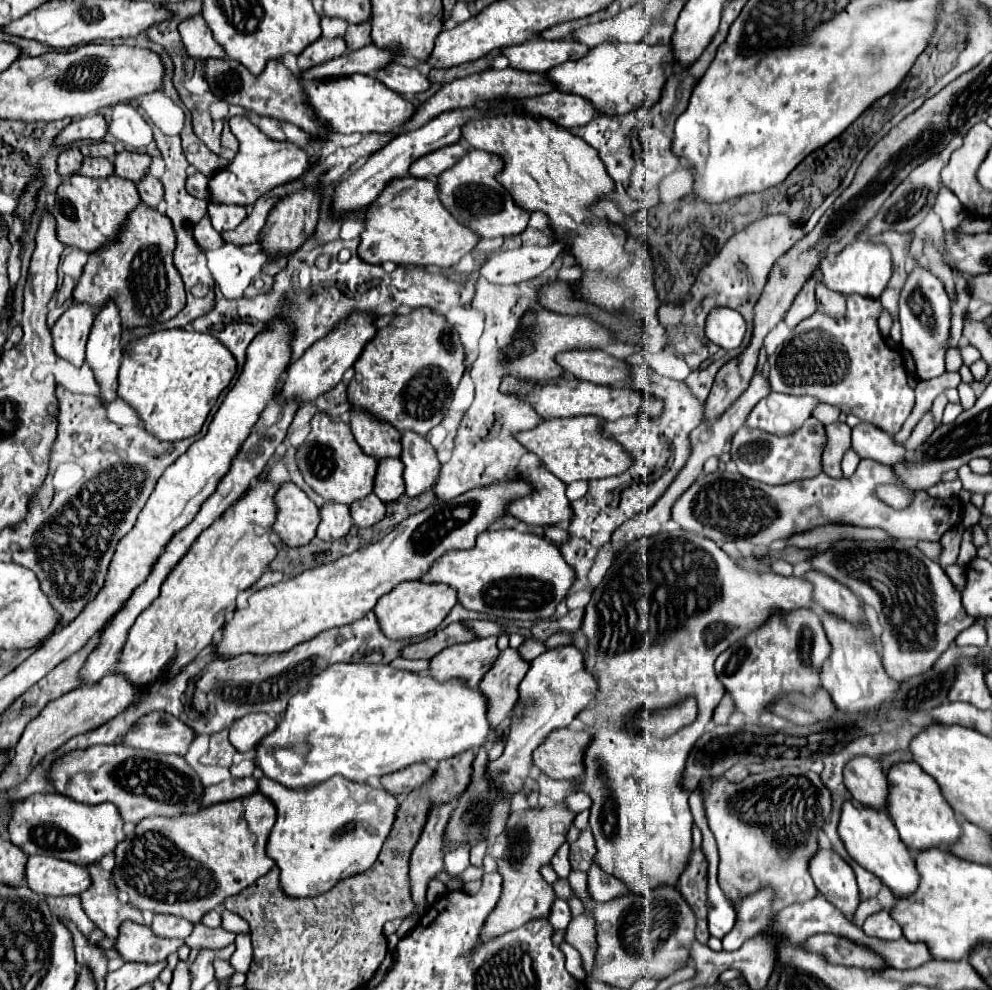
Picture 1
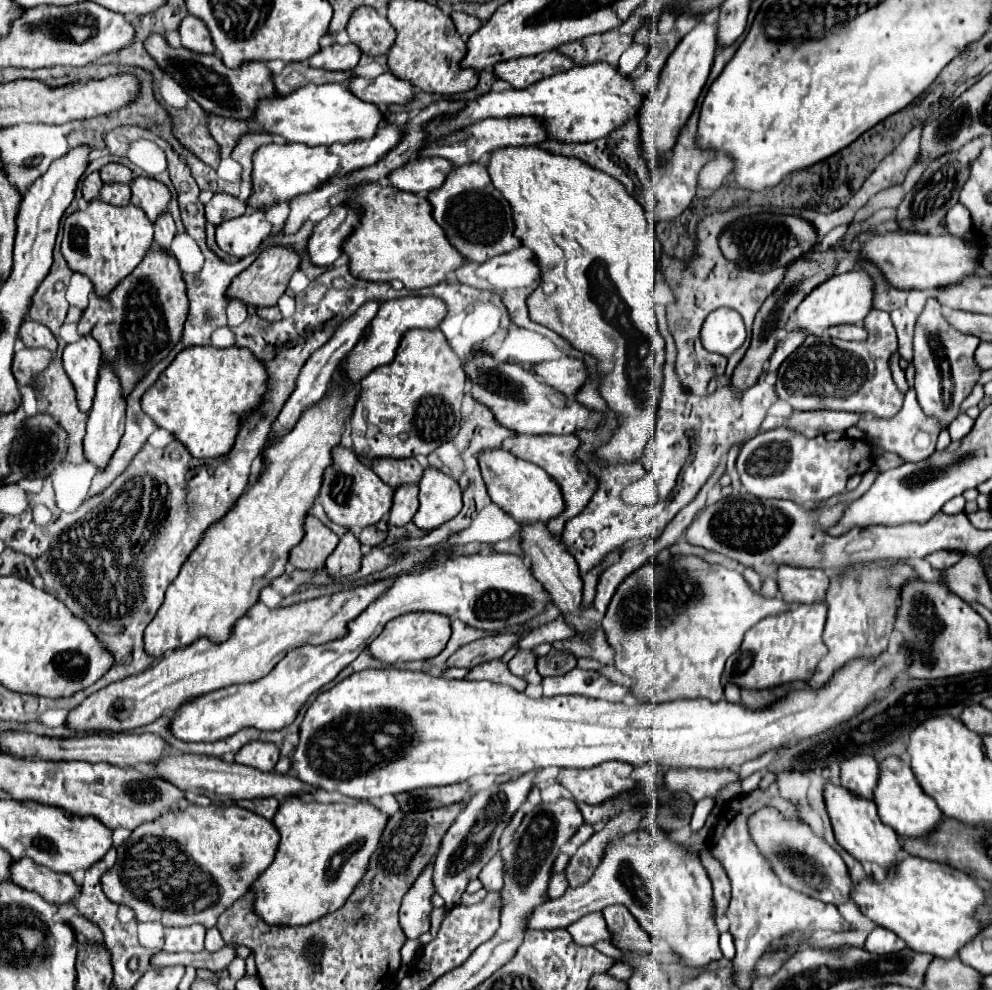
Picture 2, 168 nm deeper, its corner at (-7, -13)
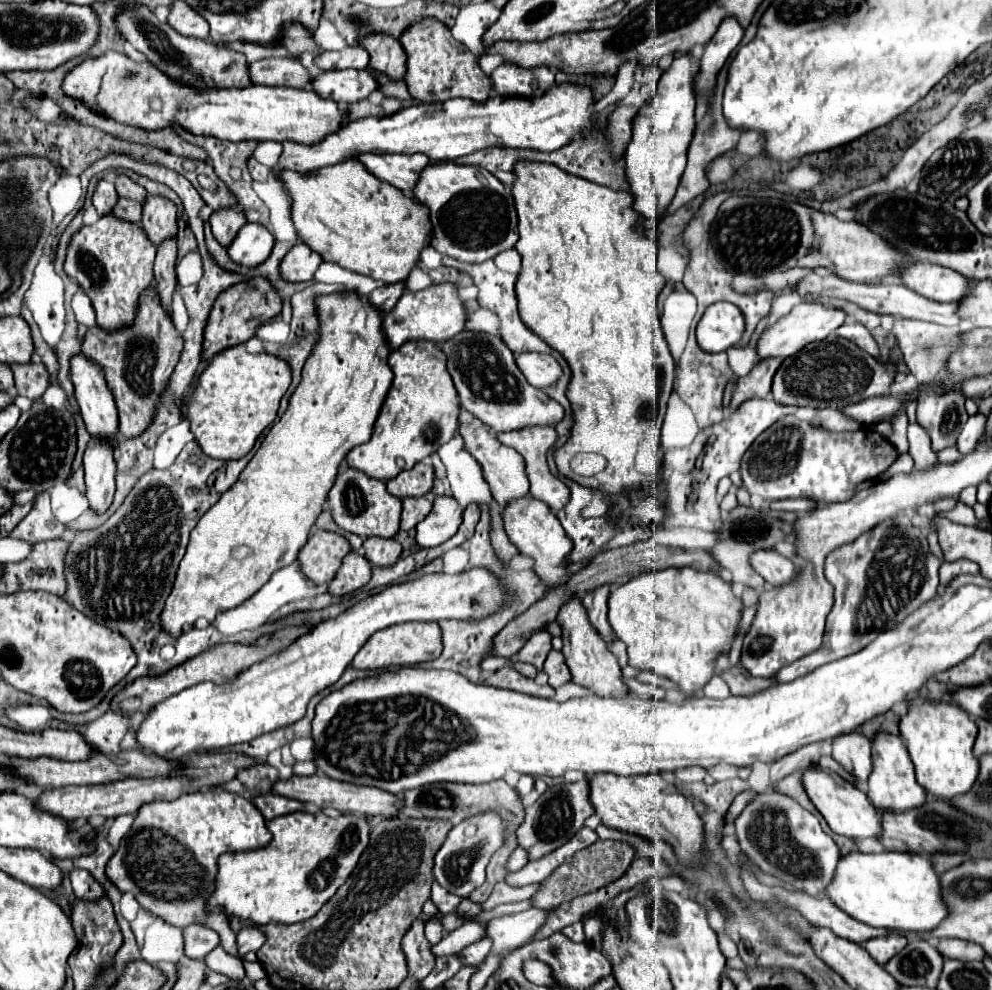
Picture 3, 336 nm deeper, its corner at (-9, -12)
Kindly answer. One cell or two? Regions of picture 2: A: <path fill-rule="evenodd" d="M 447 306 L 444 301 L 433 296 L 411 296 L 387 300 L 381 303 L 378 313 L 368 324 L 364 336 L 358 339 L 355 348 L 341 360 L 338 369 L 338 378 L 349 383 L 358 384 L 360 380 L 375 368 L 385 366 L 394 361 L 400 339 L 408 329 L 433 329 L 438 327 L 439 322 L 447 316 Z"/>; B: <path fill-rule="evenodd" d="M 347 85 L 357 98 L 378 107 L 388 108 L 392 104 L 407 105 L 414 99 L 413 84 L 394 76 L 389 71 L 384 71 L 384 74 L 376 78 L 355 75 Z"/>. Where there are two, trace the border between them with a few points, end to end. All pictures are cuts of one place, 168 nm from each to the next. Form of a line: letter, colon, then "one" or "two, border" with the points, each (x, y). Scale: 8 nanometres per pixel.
A: one
B: one

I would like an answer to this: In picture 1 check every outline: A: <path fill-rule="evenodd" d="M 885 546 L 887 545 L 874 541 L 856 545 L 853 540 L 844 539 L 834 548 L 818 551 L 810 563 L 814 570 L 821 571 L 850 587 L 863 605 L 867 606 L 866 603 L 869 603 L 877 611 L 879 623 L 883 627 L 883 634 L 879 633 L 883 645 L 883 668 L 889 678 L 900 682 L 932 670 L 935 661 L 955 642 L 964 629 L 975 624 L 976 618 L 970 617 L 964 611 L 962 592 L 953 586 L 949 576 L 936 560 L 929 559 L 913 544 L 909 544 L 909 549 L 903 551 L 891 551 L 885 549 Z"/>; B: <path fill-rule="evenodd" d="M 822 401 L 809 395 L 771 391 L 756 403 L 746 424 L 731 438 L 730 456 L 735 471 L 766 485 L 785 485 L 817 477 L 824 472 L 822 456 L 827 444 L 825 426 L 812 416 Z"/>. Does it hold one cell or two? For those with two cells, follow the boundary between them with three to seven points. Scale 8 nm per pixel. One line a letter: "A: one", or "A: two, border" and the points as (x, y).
A: one
B: two, border (812, 416), (798, 428), (783, 435), (773, 434), (761, 428), (753, 428), (745, 424)

